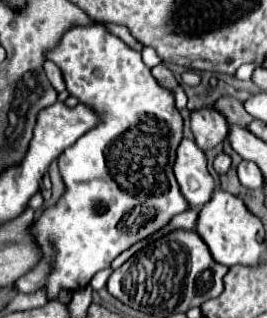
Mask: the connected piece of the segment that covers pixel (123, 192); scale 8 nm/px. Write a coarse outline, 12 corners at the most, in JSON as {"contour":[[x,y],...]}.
{"contour":[[104,25],[46,57],[104,119],[16,281],[86,287],[190,209],[174,93]]}

